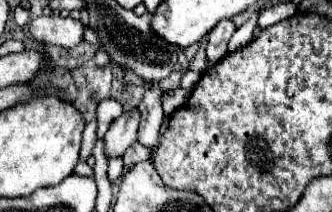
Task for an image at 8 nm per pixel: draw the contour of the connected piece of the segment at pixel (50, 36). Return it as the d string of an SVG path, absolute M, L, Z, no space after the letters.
M38 16L30 22L28 32L40 44L74 48L84 34L84 24L70 16Z

